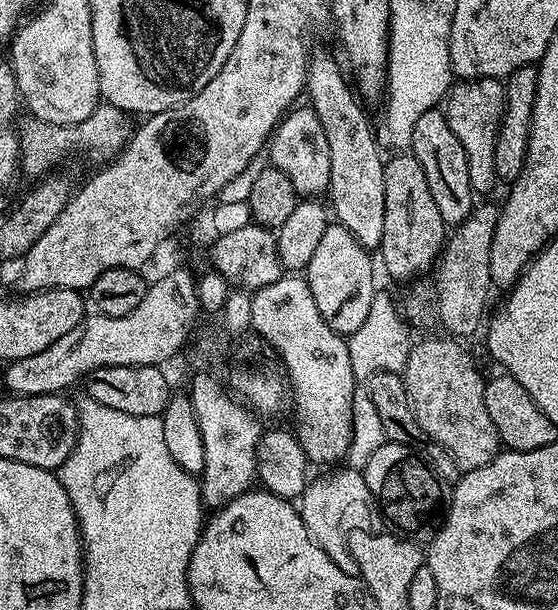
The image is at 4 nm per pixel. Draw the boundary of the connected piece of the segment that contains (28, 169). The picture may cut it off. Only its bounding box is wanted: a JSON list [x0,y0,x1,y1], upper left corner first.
[17,104,133,175]

